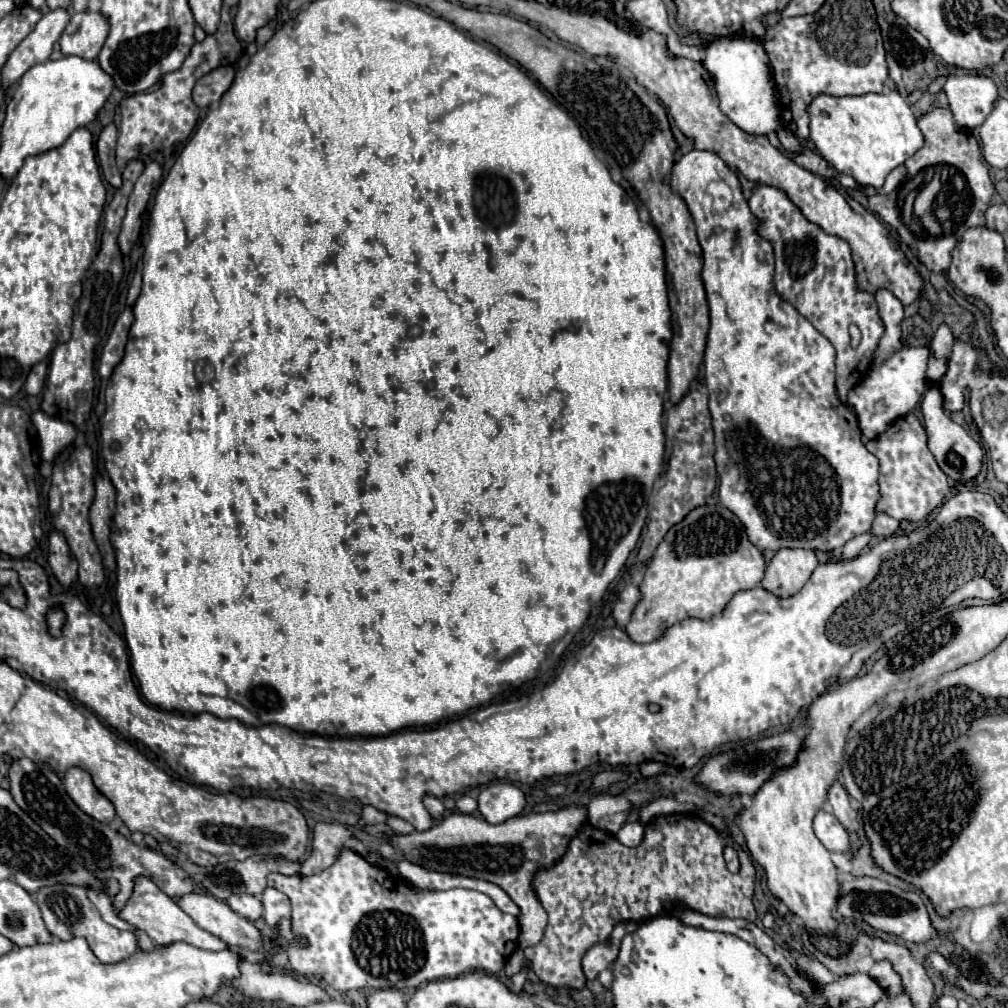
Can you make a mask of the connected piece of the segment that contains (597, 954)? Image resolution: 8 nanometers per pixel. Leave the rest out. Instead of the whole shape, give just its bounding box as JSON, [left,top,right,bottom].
[582,921,636,979]

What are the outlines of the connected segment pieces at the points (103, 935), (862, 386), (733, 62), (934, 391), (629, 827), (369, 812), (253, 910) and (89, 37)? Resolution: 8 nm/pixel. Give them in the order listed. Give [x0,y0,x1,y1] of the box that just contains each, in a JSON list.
[[36,883,138,963],[848,347,926,439],[702,35,780,135],[922,385,984,483],[616,821,644,847],[360,805,388,823],[228,895,262,921],[60,11,110,59]]

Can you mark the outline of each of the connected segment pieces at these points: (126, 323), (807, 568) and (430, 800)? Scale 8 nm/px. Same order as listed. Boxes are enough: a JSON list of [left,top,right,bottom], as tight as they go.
[[98,307,134,379],[762,549,818,597],[424,795,444,819]]

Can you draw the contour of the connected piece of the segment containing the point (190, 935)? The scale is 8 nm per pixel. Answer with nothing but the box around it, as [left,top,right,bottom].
[118,877,228,951]

